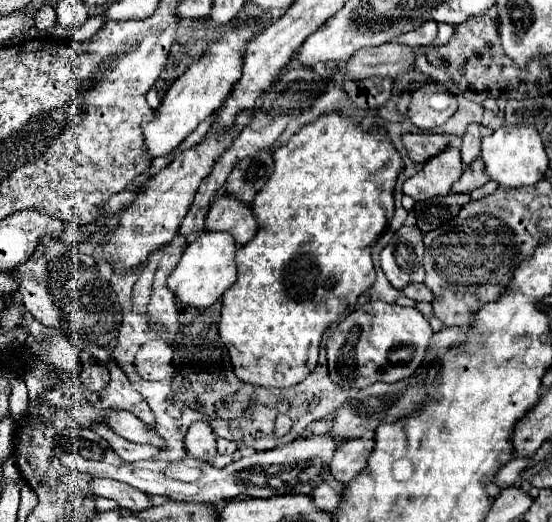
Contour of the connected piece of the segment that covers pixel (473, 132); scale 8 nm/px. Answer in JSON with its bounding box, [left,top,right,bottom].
[462,125,493,165]

